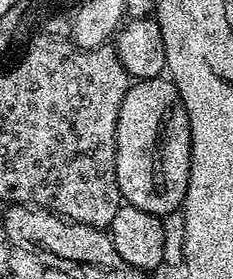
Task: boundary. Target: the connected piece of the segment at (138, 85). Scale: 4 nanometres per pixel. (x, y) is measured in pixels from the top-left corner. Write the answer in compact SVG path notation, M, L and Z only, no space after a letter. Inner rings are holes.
M170 78L135 80L117 118L117 186L126 203L160 218L180 211L191 173L191 127Z

